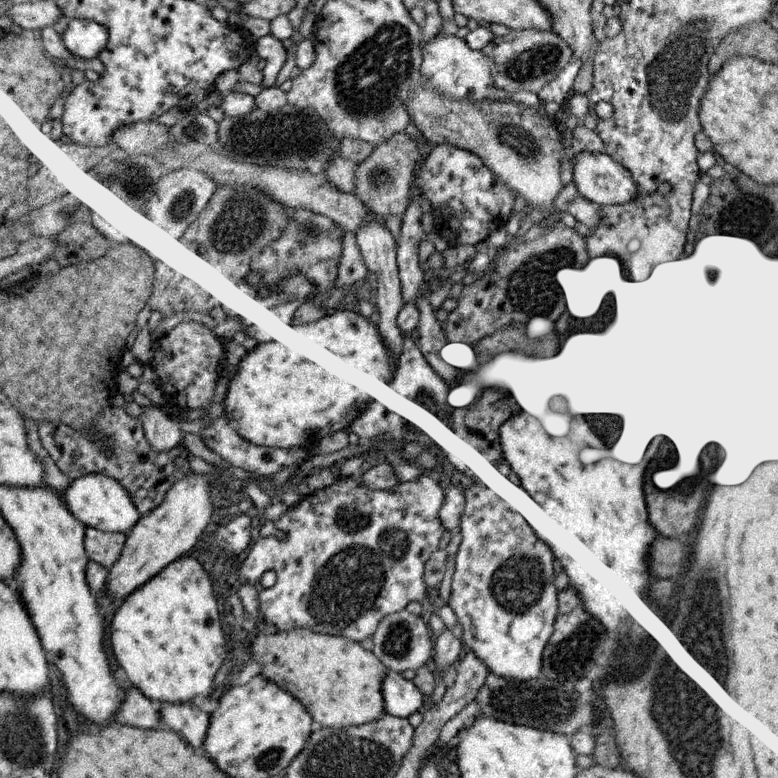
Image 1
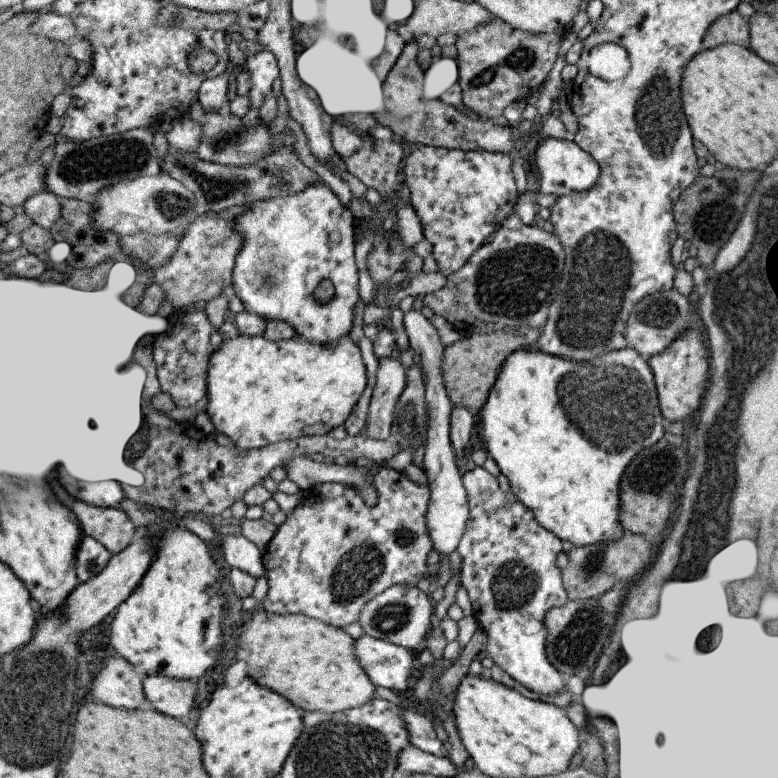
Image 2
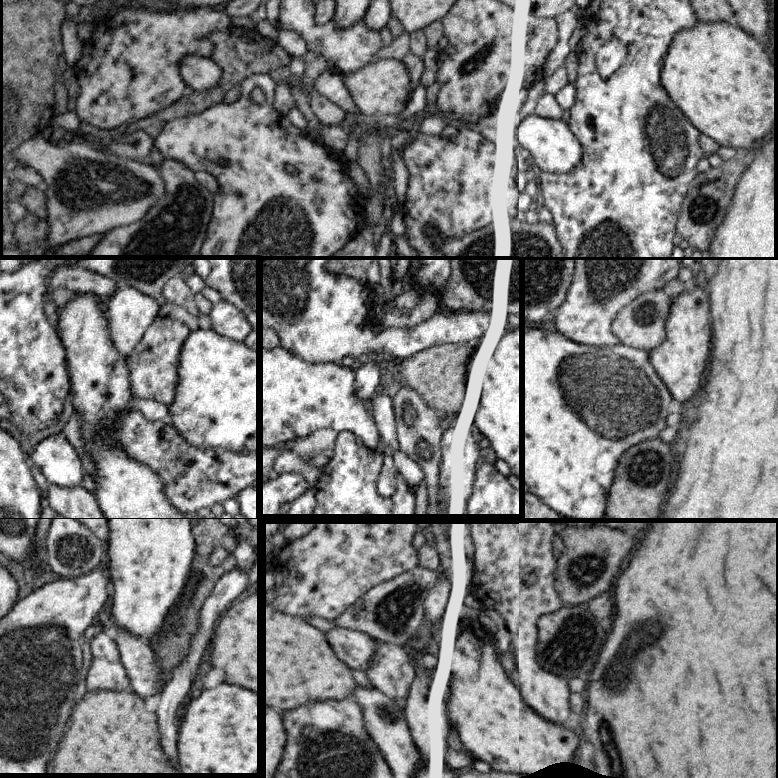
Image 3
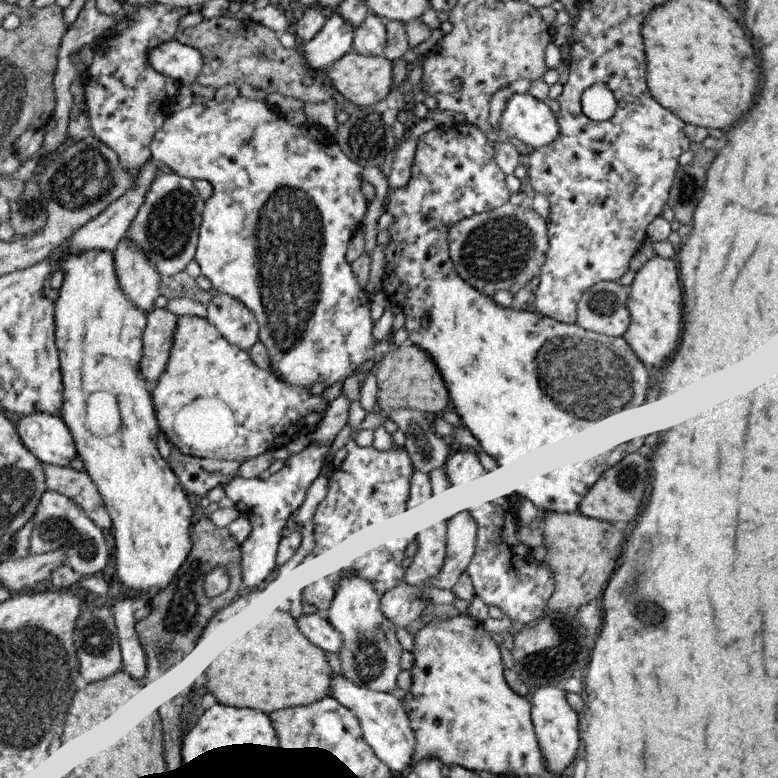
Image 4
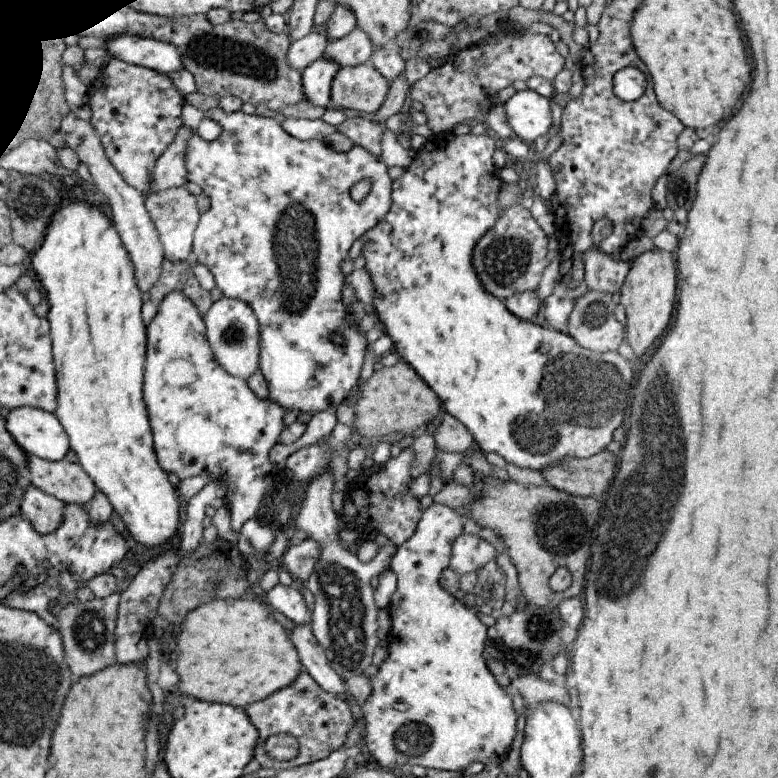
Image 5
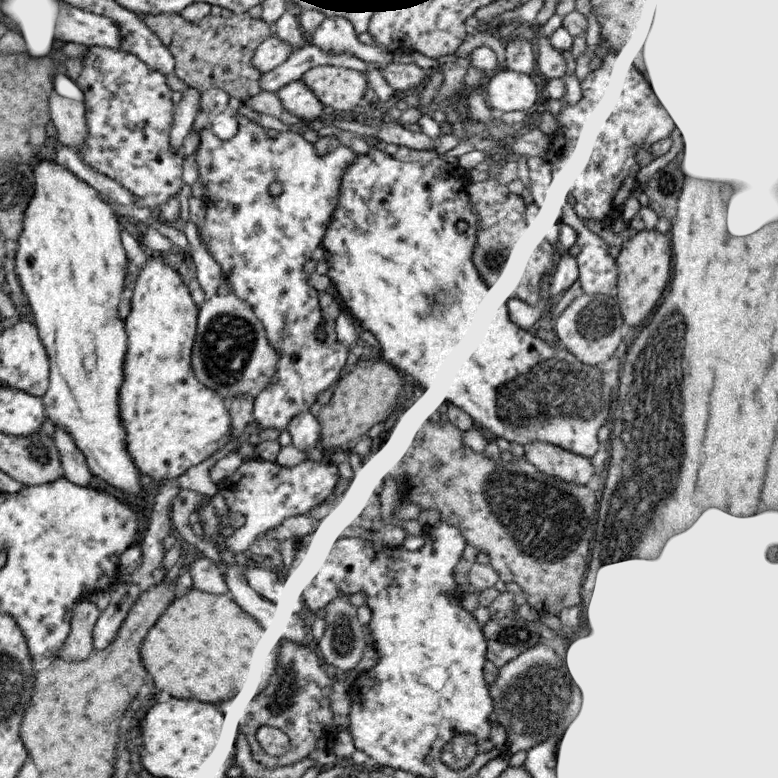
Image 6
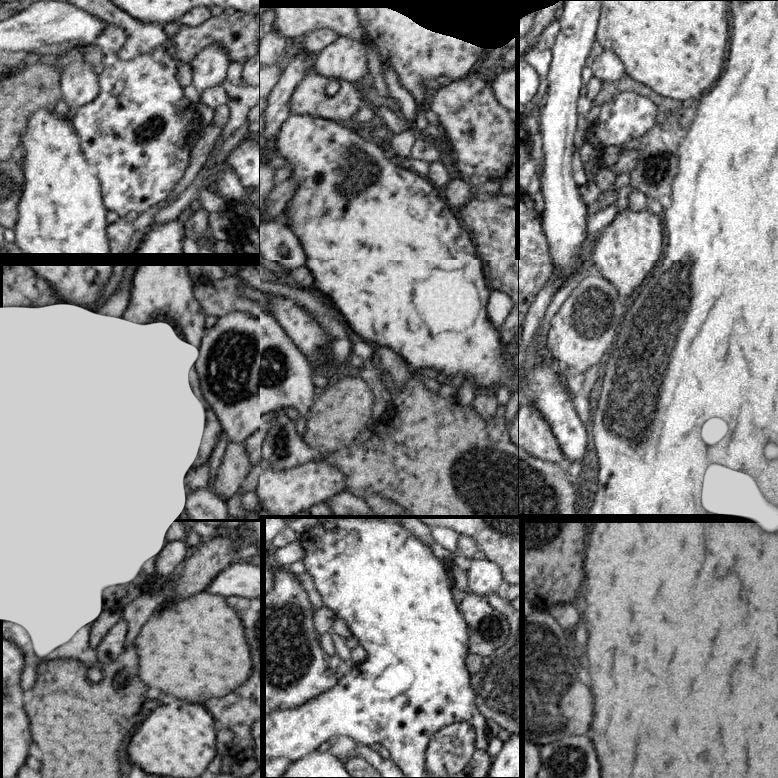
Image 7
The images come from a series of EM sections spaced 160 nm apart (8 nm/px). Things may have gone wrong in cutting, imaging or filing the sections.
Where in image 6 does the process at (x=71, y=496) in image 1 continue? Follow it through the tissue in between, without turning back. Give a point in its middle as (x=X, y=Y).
(x=7, y=410)

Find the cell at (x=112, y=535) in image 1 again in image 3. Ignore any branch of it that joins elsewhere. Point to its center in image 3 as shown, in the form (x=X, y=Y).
(x=75, y=503)

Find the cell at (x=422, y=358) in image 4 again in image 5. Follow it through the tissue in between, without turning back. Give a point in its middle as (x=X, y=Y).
(x=394, y=402)

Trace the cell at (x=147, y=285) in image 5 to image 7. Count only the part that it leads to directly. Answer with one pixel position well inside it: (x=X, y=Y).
(x=79, y=85)

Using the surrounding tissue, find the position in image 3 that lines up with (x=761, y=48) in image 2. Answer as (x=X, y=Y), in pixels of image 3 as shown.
(x=767, y=46)

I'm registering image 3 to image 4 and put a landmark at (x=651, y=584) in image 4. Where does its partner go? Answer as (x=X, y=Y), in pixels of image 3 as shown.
(x=650, y=580)

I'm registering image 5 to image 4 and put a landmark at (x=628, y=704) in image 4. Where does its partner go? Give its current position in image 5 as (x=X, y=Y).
(x=624, y=698)

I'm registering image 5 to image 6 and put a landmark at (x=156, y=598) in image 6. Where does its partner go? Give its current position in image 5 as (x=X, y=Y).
(x=167, y=605)

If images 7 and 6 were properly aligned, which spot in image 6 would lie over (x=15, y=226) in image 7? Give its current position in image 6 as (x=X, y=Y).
(x=10, y=228)

